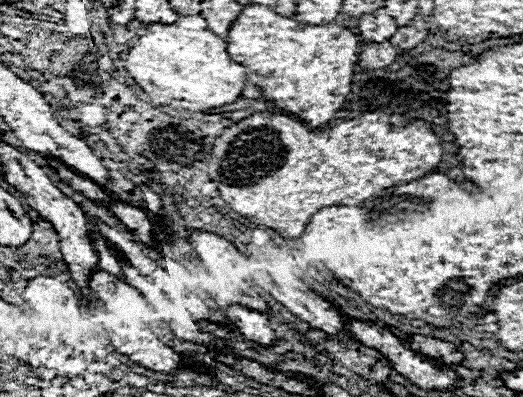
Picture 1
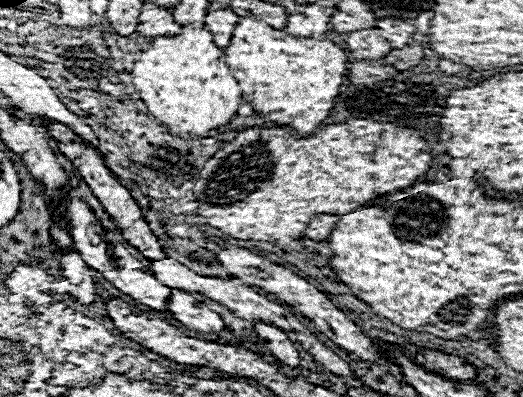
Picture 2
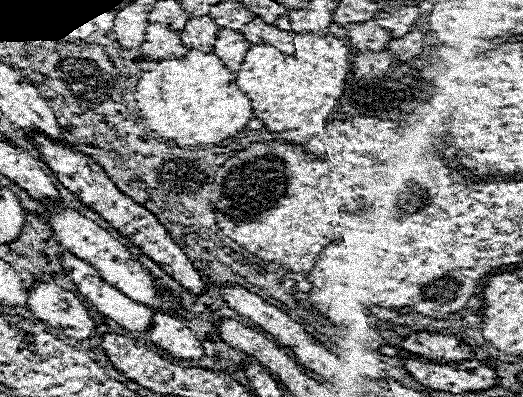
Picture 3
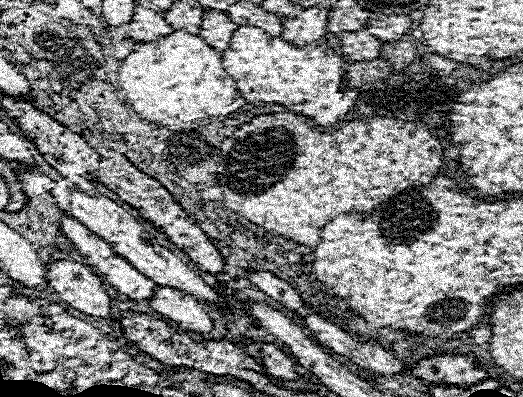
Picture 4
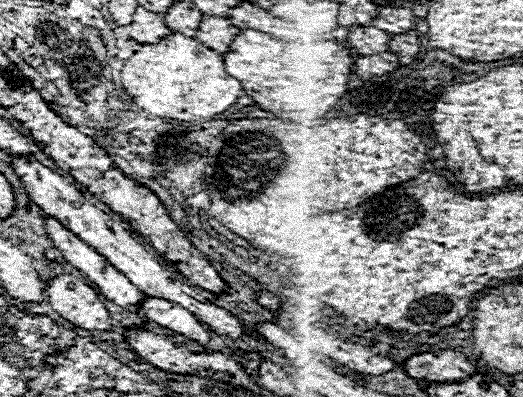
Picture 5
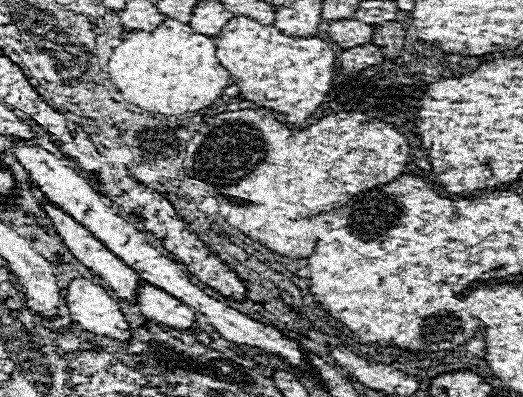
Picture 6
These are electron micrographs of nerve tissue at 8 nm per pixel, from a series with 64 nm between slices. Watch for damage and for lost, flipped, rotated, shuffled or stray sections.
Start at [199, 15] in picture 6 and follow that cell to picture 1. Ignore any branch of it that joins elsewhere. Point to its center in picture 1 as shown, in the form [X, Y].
[219, 9]

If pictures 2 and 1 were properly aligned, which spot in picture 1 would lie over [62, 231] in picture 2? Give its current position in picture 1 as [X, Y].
[77, 246]

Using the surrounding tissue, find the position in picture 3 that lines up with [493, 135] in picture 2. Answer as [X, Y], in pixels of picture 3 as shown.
[496, 116]

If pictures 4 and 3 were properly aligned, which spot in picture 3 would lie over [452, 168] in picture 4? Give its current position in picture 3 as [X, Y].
[437, 148]

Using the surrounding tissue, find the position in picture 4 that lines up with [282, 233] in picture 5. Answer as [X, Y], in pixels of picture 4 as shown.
[291, 222]

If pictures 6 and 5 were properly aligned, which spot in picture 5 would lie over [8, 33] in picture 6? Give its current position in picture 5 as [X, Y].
[23, 46]

